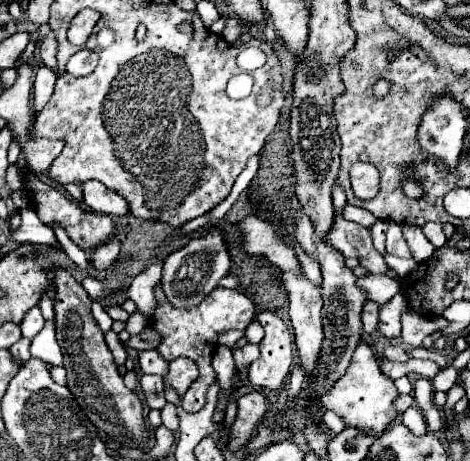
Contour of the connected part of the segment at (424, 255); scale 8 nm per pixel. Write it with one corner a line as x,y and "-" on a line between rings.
404,226
402,232
404,232
404,238
406,238
406,242
408,242
408,248
410,248
410,252
412,252
414,260
416,260
418,264
426,262
426,260
434,254
436,248
434,248
434,246
428,242
428,238
422,234
422,228
420,228
420,226

